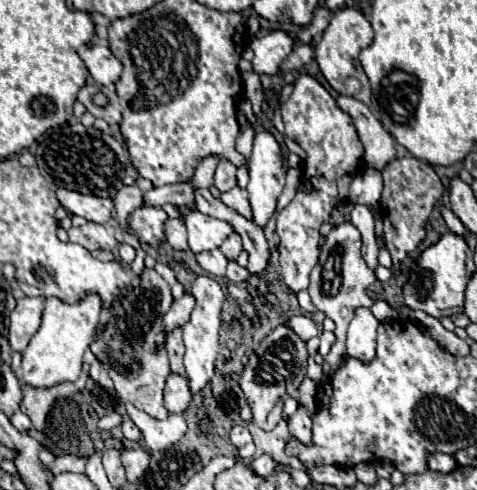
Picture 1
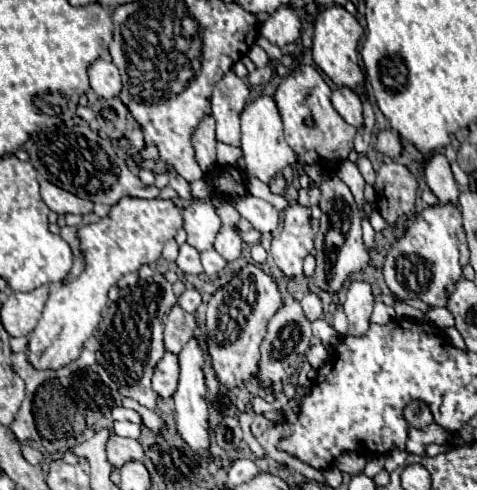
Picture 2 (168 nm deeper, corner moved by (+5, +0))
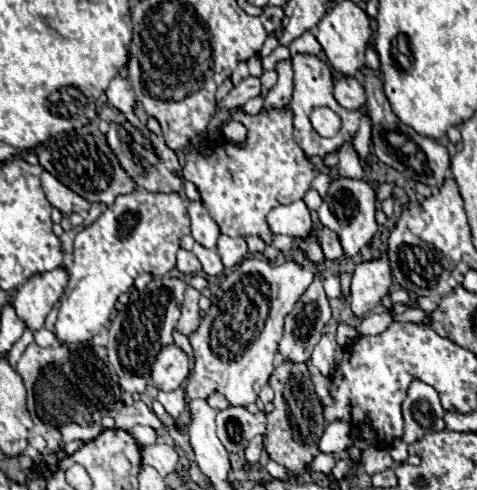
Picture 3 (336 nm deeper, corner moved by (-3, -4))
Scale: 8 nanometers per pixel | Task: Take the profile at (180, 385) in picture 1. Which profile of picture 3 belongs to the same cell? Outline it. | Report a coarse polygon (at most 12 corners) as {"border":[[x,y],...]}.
{"border":[[176,344],[164,346],[150,366],[152,384],[180,388],[190,360]]}

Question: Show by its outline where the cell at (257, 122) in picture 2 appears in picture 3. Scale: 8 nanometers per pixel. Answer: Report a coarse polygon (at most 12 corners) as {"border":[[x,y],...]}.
{"border":[[292,62],[276,64],[278,82],[264,108],[282,108],[292,100]]}

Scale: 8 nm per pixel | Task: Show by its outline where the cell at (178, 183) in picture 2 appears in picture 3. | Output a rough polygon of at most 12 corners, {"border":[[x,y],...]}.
{"border":[[118,122],[108,146],[136,188],[180,192],[180,162],[164,138],[136,142]]}

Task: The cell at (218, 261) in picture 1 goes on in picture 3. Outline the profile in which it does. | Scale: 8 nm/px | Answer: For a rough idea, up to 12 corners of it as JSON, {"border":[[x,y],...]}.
{"border":[[178,250],[178,270],[202,274],[198,258],[192,252]]}

